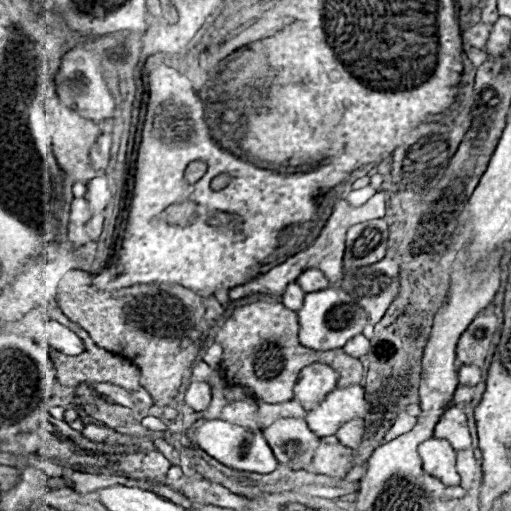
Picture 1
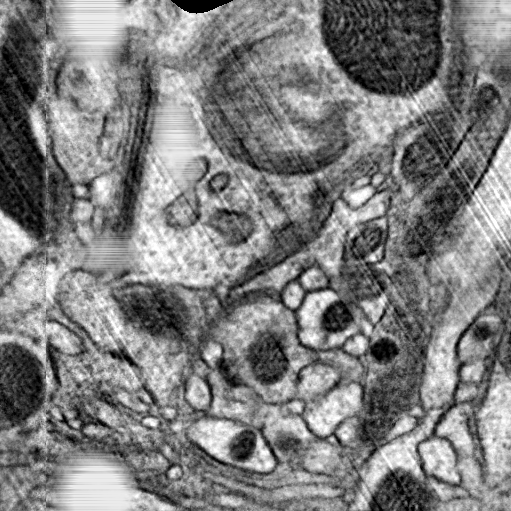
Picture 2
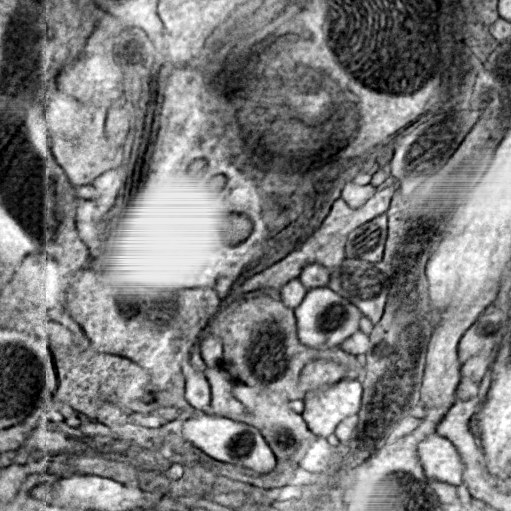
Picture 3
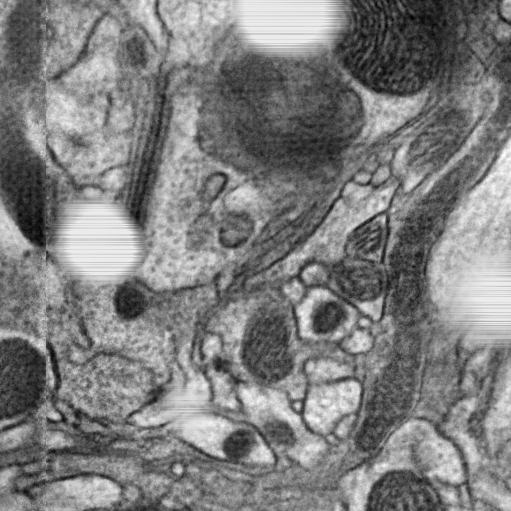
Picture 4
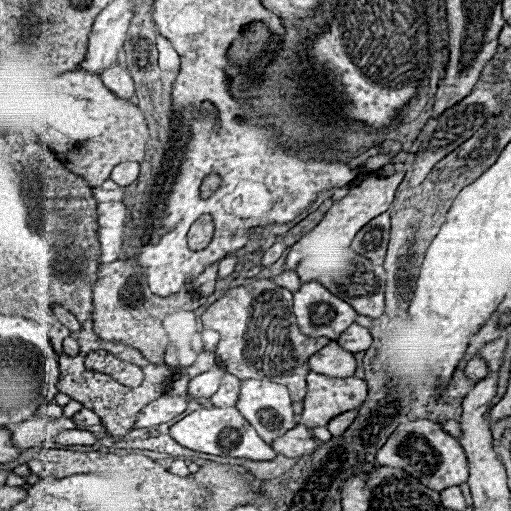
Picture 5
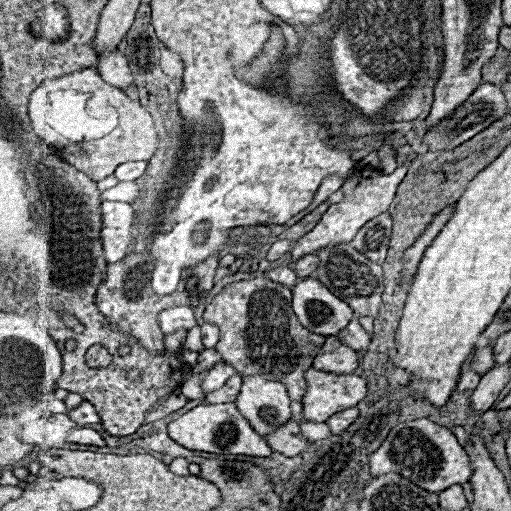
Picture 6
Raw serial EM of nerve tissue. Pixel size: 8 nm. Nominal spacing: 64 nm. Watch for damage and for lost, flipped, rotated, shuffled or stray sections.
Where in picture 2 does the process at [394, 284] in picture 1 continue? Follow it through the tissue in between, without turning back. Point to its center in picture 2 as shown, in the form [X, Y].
[371, 285]

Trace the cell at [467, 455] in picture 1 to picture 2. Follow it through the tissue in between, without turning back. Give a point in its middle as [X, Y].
[473, 476]

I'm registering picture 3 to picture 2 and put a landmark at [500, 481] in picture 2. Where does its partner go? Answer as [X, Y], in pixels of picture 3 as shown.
[500, 481]

